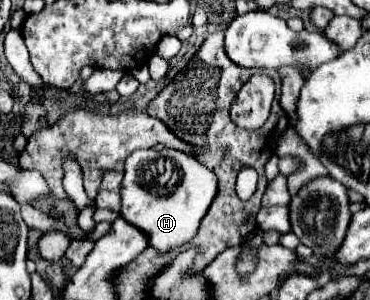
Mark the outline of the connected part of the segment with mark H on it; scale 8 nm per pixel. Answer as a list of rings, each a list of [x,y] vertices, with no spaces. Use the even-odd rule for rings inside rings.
[[[138,149],[124,162],[124,177],[120,183],[120,217],[148,235],[148,245],[164,255],[184,243],[190,243],[190,239],[198,231],[202,217],[214,201],[216,191],[218,181],[214,179],[210,169],[198,163],[192,155],[178,149]],[[158,161],[160,167],[152,167]],[[144,181],[152,185],[148,187]],[[158,181],[166,181],[168,187],[158,185]]]

